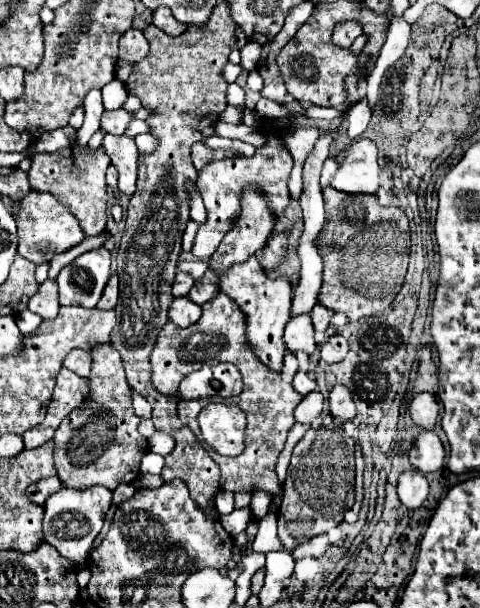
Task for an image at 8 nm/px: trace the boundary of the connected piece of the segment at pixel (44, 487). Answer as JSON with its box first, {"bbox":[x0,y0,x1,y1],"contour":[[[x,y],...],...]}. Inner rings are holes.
{"bbox":[27,476,63,504],"contour":[[[49,476],[49,478],[45,478],[45,480],[39,480],[39,482],[31,484],[31,486],[27,488],[27,496],[29,496],[29,500],[35,502],[35,504],[45,504],[45,500],[47,500],[51,494],[55,494],[57,490],[61,490],[61,488],[63,488],[63,486],[61,486],[61,480],[59,480],[57,476]]]}

